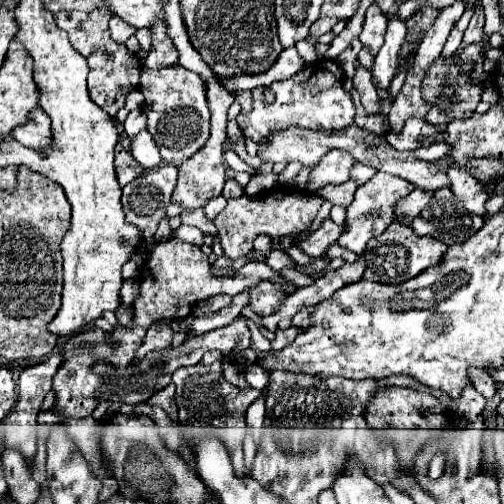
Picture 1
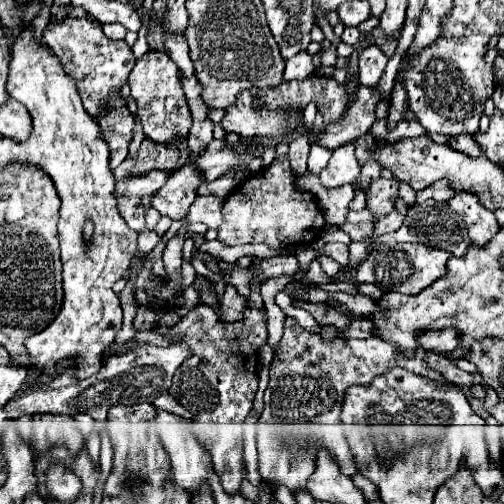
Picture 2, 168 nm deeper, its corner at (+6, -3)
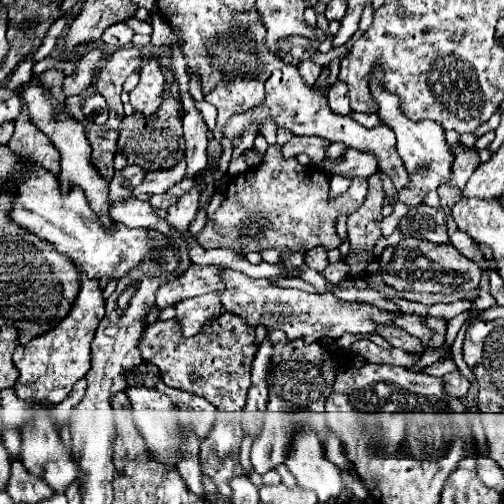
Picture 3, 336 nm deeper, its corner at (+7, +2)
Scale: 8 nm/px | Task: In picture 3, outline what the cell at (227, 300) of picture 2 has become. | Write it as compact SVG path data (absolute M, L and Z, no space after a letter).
M218 291L198 295L194 299L184 299L176 305L176 317L182 325L184 335L196 335L202 327L216 321L218 315L222 315Z

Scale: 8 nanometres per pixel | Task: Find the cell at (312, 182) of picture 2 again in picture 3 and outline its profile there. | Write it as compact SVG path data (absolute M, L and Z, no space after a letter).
M338 175L330 177L330 197L332 199L342 195L348 187L350 187L350 179L344 179L344 177L338 177Z

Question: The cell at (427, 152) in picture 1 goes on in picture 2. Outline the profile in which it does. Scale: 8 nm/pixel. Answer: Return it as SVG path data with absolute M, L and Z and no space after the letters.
M461 134L461 136L455 136L449 146L455 148L455 150L465 152L465 154L469 154L469 156L485 156L485 154L481 152L481 146L473 140L473 136L463 136L463 134Z

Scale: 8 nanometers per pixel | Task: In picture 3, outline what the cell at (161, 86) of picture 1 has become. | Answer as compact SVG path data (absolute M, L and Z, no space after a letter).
M150 57L140 67L140 83L130 91L130 103L134 111L142 113L146 119L154 119L164 99L166 77L160 69L158 57Z

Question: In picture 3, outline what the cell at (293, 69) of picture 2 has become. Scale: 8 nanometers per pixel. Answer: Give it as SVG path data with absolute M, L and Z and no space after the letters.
M308 59L308 61L298 63L298 69L300 69L300 75L302 75L304 83L306 83L306 85L314 85L316 79L318 79L318 75L320 75L320 69L322 69L322 67L316 65L316 63L312 63L312 61Z

